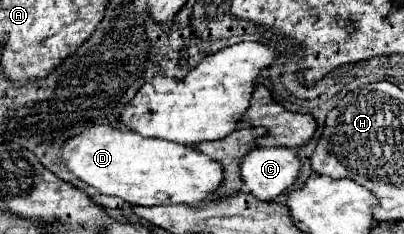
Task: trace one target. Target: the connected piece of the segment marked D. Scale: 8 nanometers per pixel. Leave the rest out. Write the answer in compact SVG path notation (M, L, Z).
M92 124L80 134L68 138L62 146L62 164L88 186L102 194L118 196L136 206L202 204L212 200L212 192L222 180L222 168L194 146L168 140L144 138L130 130L118 130L110 124Z

